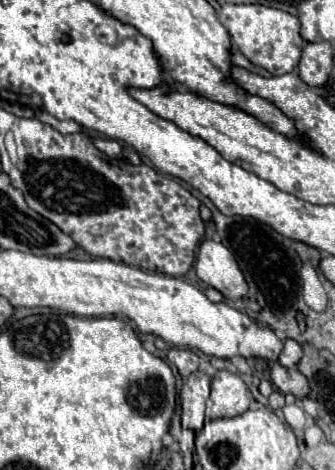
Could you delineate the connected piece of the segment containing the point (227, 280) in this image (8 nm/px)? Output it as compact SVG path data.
M201 242L195 260L195 272L199 280L219 290L229 300L239 300L247 294L247 282L237 266L237 260L221 242Z

